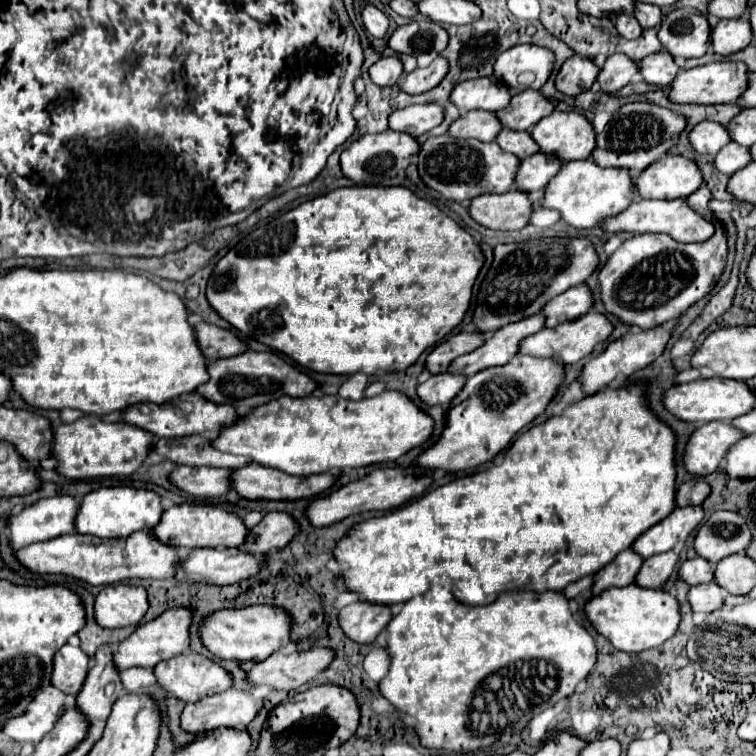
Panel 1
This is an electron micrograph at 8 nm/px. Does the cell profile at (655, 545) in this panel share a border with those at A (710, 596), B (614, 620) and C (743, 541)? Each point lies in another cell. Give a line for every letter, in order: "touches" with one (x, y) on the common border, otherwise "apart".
A: apart
B: apart
C: touches (697, 528)

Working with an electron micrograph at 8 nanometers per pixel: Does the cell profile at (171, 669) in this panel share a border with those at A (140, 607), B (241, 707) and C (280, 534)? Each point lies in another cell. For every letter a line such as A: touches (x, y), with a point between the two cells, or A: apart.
A: apart
B: touches (208, 695)
C: apart

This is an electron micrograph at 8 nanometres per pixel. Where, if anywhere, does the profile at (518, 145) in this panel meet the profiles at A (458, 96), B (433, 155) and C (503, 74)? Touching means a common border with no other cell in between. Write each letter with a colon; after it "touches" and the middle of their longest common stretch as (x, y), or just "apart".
A: apart
B: touches (506, 151)
C: apart

